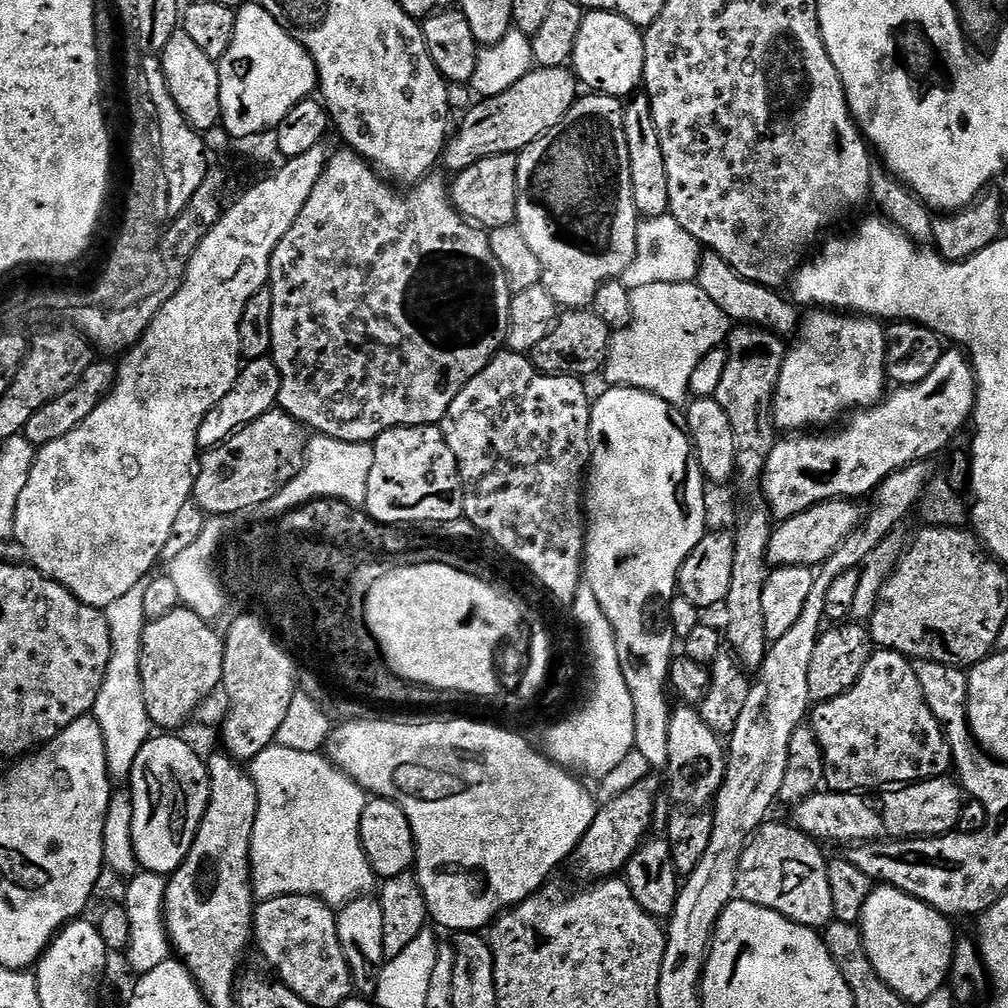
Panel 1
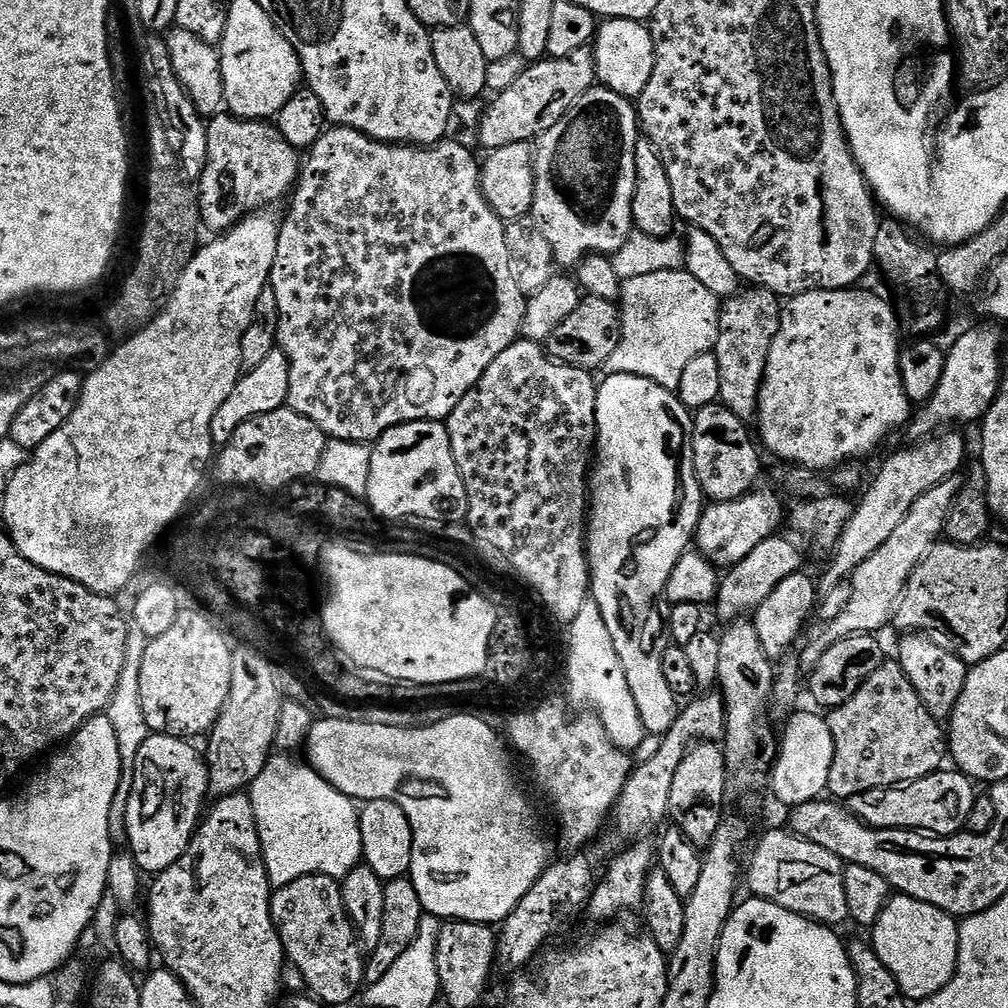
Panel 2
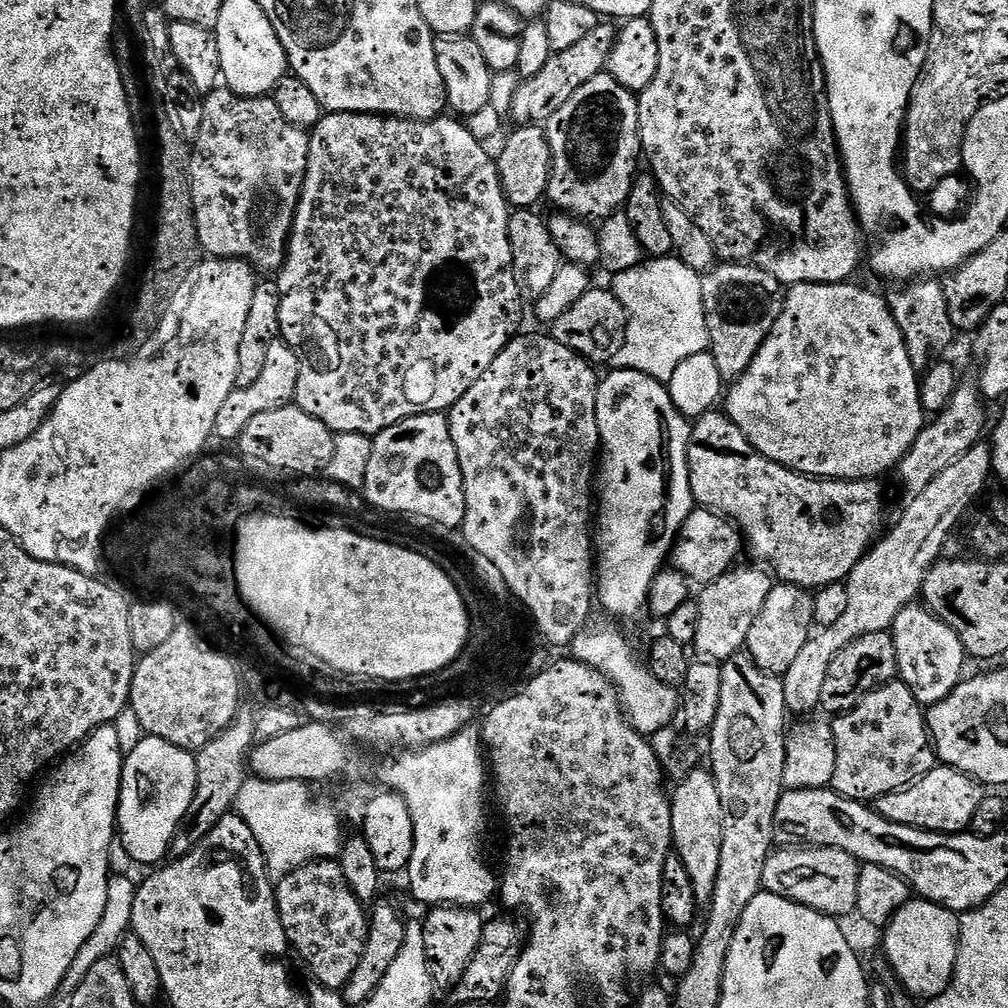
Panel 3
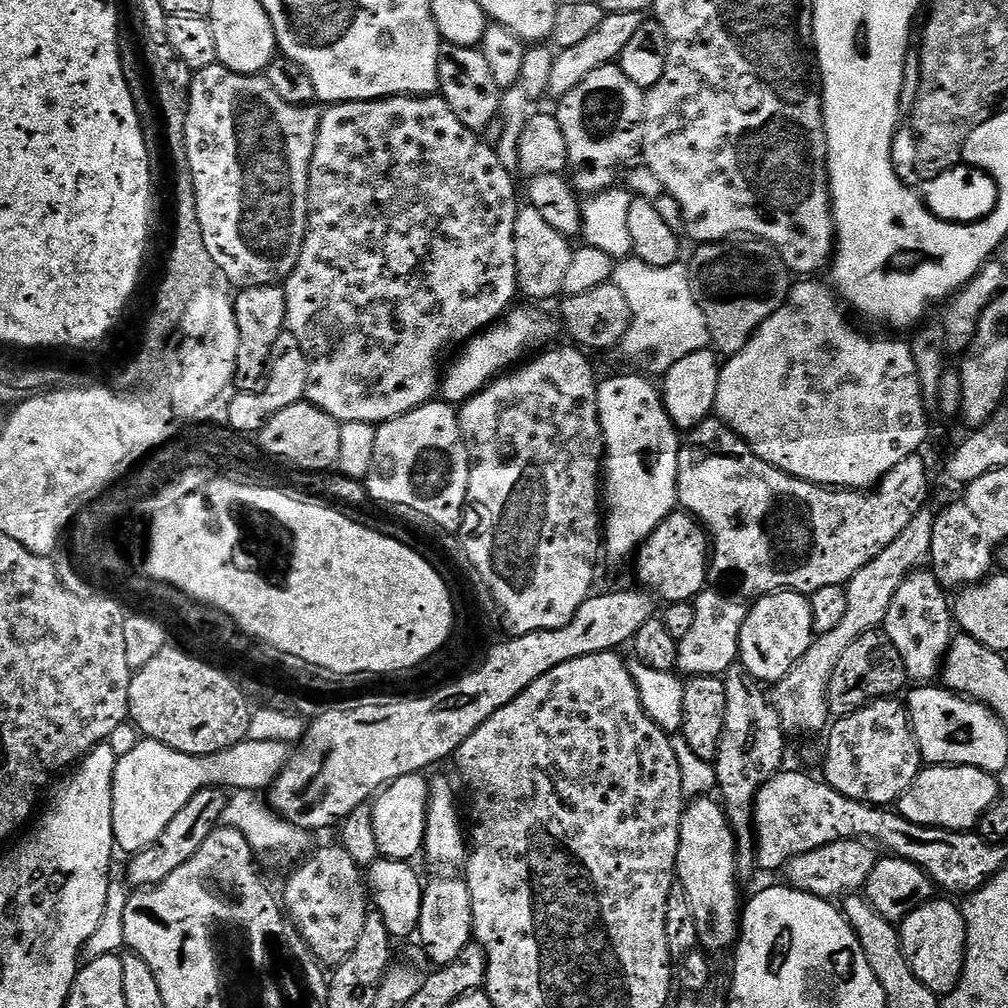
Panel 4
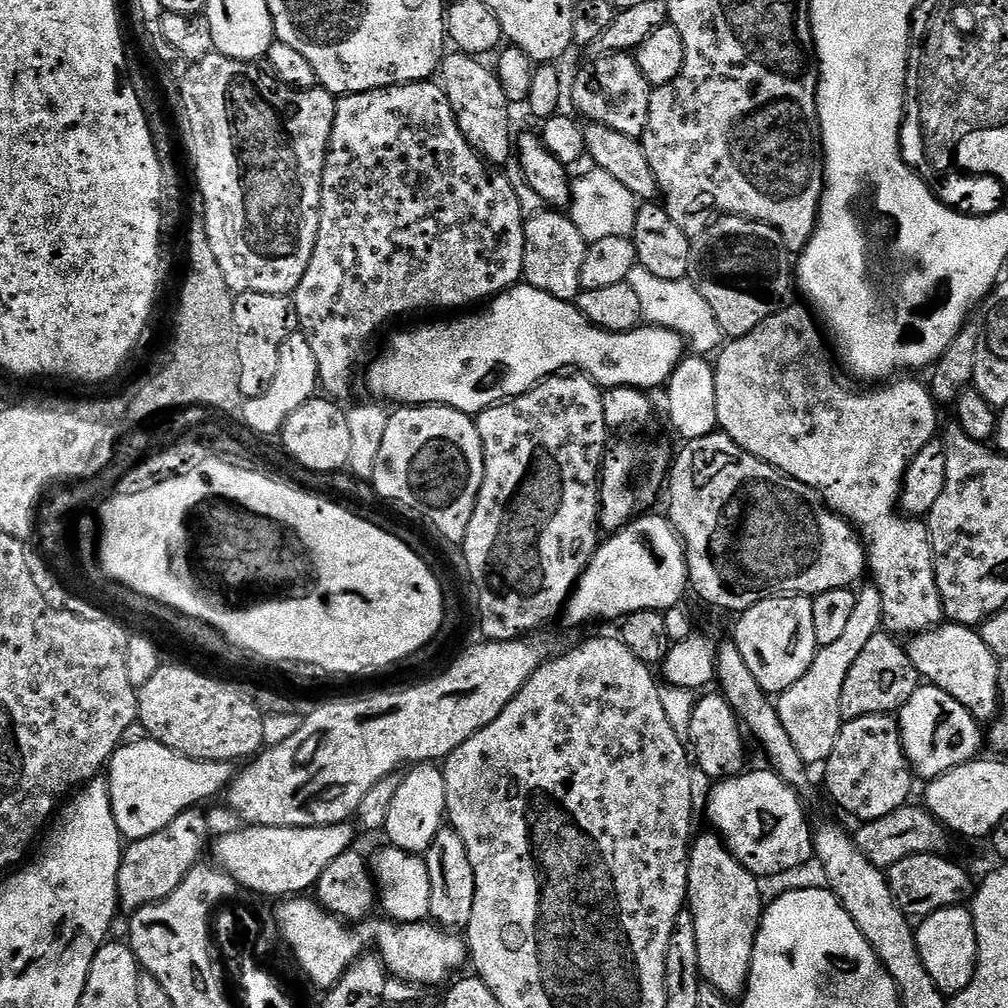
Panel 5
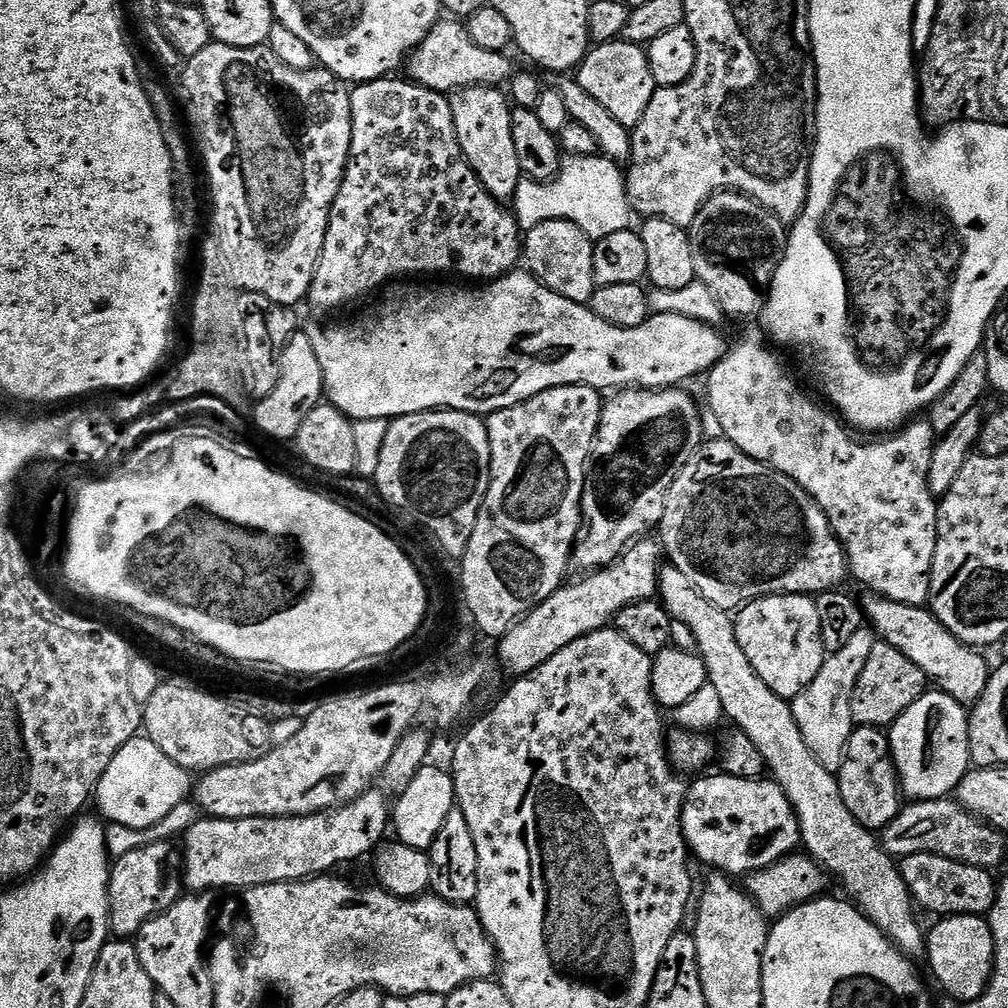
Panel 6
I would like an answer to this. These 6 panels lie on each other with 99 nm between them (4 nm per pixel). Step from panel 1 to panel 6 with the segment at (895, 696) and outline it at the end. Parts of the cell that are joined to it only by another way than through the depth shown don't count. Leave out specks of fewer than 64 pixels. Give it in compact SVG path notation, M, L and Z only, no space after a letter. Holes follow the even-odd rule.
M853 727L850 738L846 742L846 750L842 758L840 771L835 773L838 782L838 790L842 794L842 802L846 805L846 810L858 818L858 822L869 832L881 833L894 818L902 807L902 789L900 786L900 776L896 773L896 764L892 761L892 744L888 740L888 732L882 728L862 728Z

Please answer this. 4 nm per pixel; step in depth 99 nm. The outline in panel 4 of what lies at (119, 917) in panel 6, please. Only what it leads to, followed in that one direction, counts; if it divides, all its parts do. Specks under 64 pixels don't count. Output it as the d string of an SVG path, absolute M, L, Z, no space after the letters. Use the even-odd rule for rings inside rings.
M203 788L198 794L194 794L194 798L190 798L188 805L178 810L174 822L170 822L170 826L162 830L162 838L158 838L158 842L143 848L141 852L135 853L129 859L132 861L128 864L127 883L133 889L139 890L153 888L166 878L170 878L170 874L174 874L178 866L182 866L184 862L190 862L190 858L194 858L194 854L202 850L202 842L210 838L212 831L221 827L222 814L229 803L229 793L223 788Z

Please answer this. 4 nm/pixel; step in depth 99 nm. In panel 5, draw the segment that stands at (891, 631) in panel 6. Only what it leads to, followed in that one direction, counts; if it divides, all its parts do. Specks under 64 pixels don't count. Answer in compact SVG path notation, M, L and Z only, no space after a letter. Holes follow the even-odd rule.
M941 622L924 632L915 633L907 641L906 647L921 681L962 702L974 719L981 722L996 719L1000 710L1001 661L992 653L990 646L986 646L975 627Z

